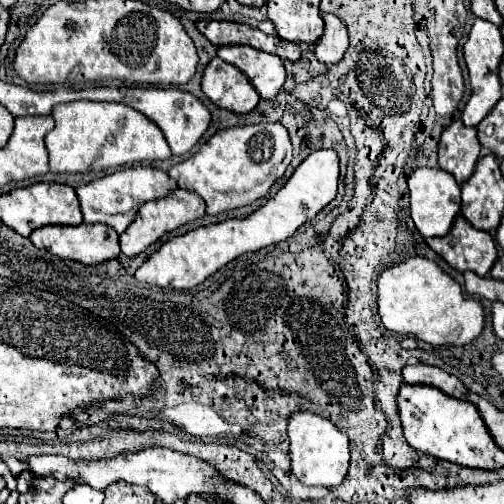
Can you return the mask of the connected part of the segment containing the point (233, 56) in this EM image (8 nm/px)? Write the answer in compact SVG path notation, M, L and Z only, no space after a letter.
M219 46L217 56L237 66L259 92L261 98L275 98L285 82L285 68L279 56L261 52L251 46Z

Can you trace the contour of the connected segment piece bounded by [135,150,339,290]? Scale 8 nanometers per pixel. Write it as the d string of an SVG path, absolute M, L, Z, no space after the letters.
M315 150L311 152L291 174L291 178L283 184L283 188L265 202L265 206L257 208L249 216L231 218L217 224L201 226L197 230L189 230L181 236L173 236L161 244L157 252L153 252L135 272L139 282L147 282L153 286L175 286L177 290L189 290L209 278L227 262L235 260L241 254L265 248L269 244L277 244L289 238L301 224L311 220L321 208L325 208L337 194L339 184L339 156L335 150Z

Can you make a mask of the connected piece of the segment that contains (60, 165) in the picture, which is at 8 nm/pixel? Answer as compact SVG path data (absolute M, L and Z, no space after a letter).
M67 102L67 104L59 104L53 108L51 118L55 120L55 128L45 136L45 146L49 152L49 168L51 172L99 172L105 168L119 168L119 166L133 166L135 162L155 162L155 160L167 160L171 158L171 148L165 142L163 132L159 130L157 124L153 124L151 120L147 120L141 112L135 112L133 108L127 108L127 104L121 102Z

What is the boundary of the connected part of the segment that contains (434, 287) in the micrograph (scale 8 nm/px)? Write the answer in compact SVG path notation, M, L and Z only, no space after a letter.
M413 256L401 264L393 264L377 278L377 308L387 330L397 334L411 334L417 340L435 346L463 346L473 342L485 322L479 300L463 298L461 286L445 274L433 260Z

